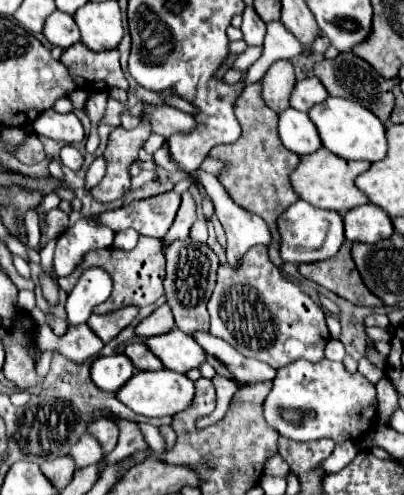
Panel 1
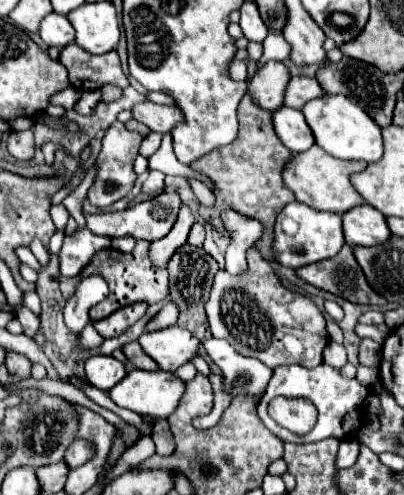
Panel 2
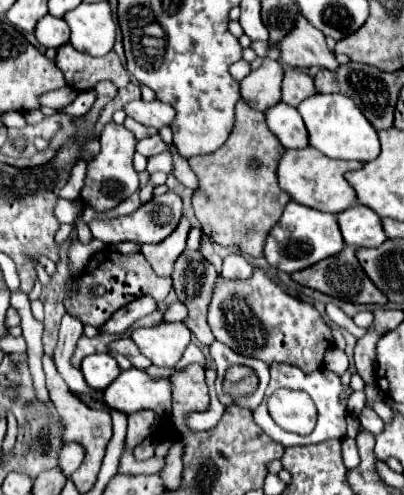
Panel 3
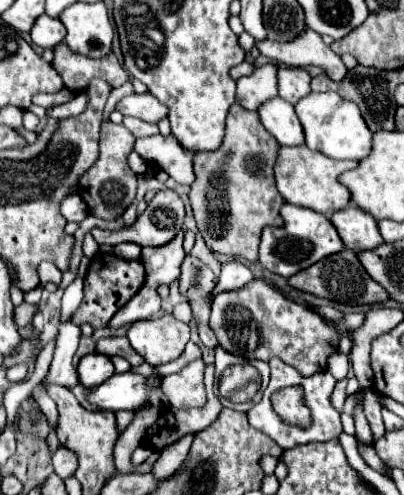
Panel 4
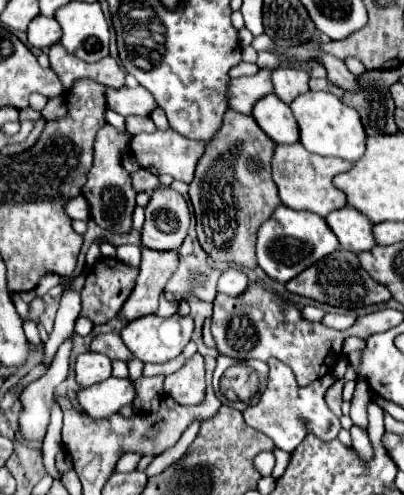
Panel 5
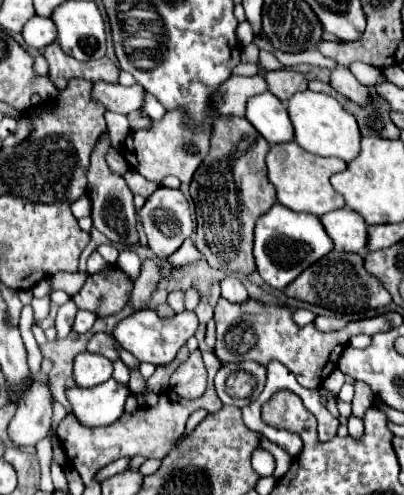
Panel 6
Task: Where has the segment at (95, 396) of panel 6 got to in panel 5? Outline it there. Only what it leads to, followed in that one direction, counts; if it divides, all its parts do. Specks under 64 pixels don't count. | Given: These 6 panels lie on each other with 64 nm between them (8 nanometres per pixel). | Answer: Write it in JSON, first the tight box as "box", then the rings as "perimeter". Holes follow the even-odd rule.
{"box":[78,378,136,418],"perimeter":[[[114,378],[84,388],[78,392],[78,402],[92,418],[104,418],[116,414],[122,406],[132,404],[136,398],[136,386],[132,378]]]}

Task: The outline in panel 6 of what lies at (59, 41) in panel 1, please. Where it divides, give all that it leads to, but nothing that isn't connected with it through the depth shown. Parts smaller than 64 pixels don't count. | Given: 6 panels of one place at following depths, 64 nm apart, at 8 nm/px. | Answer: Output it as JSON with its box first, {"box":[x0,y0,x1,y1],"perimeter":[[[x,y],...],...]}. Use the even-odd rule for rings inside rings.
{"box":[22,16,58,50],"perimeter":[[[34,16],[26,22],[22,36],[26,40],[28,46],[44,50],[48,44],[52,44],[58,36],[56,24],[52,22],[52,18],[42,18],[42,16]]]}

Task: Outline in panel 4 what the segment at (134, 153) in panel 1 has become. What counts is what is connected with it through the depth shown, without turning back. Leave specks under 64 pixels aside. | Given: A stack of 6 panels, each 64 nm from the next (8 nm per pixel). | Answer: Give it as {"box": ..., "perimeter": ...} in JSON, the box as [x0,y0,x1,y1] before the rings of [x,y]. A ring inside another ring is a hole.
{"box":[78,122,138,220],"perimeter":[[[112,122],[102,124],[102,130],[100,130],[100,156],[92,164],[92,168],[80,178],[80,190],[78,190],[78,194],[88,204],[88,210],[94,216],[114,220],[134,200],[136,190],[138,190],[138,178],[126,162],[128,154],[134,148],[134,142],[136,142],[136,138],[124,126],[118,126],[118,124],[112,124]]]}

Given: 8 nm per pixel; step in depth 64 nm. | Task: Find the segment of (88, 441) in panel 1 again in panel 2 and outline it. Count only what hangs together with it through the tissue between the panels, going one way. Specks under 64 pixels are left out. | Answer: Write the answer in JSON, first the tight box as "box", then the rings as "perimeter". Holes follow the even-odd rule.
{"box":[64,438,94,468],"perimeter":[[[78,438],[64,456],[64,460],[66,460],[66,464],[70,464],[70,468],[78,468],[92,458],[94,458],[94,446],[82,438]]]}

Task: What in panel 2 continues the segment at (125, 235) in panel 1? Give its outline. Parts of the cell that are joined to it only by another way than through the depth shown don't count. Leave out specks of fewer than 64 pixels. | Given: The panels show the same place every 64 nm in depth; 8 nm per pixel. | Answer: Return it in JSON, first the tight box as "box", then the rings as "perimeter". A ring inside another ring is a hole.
{"box":[112,236,136,252],"perimeter":[[[124,236],[124,238],[114,238],[112,240],[112,248],[120,250],[120,252],[132,252],[134,246],[136,246],[136,238],[134,236]]]}

